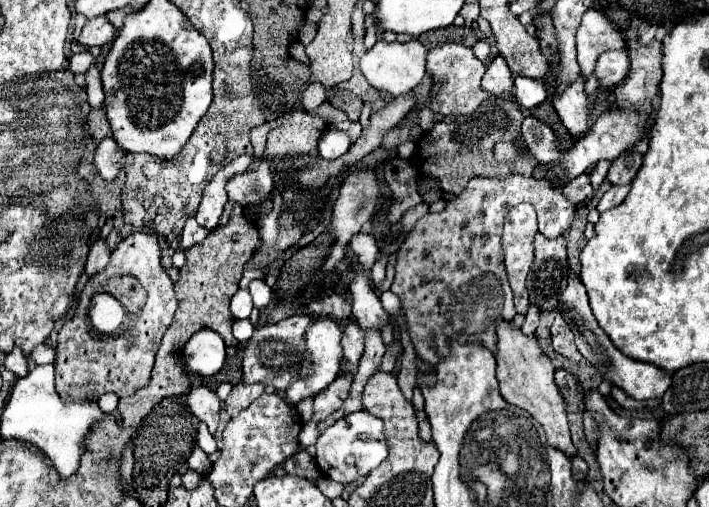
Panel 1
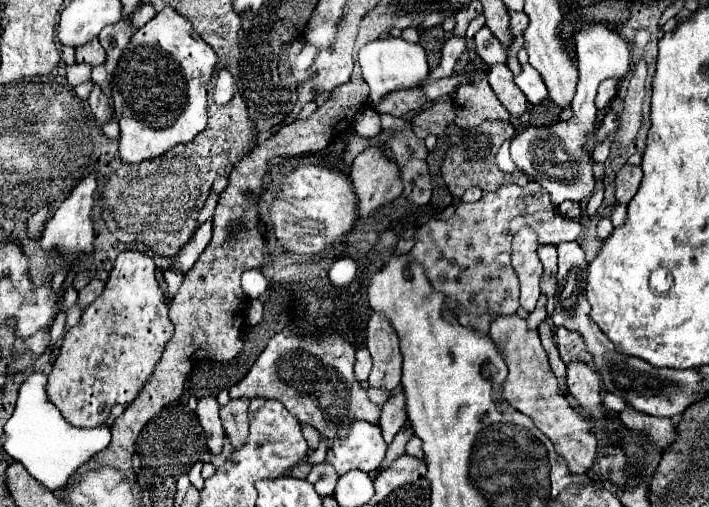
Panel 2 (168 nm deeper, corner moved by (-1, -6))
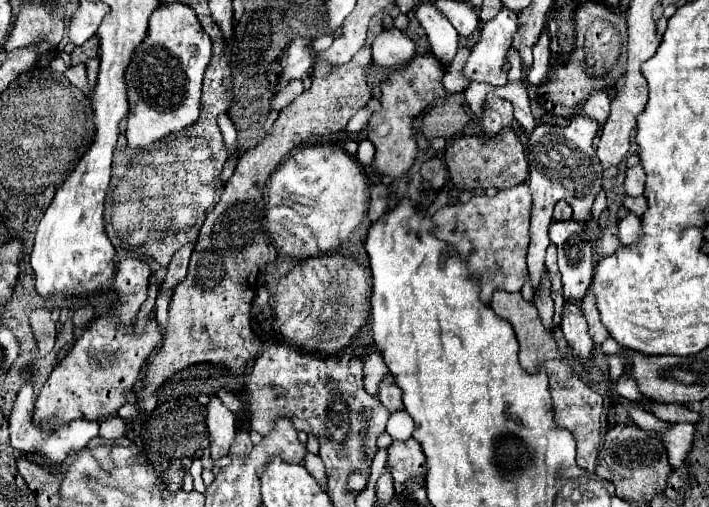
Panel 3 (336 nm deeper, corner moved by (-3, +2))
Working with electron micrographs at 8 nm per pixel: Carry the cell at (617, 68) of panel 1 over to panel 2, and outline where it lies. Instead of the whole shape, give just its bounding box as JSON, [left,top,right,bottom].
[595,78,619,110]

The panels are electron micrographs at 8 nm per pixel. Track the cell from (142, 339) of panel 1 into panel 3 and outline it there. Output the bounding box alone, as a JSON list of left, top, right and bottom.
[35,258,161,424]

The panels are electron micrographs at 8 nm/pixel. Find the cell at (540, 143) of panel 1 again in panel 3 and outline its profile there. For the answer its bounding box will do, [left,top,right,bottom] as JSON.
[527,106,603,290]

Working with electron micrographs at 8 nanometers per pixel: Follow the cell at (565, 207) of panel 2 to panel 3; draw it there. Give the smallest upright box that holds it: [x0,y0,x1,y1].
[553,200,573,220]

